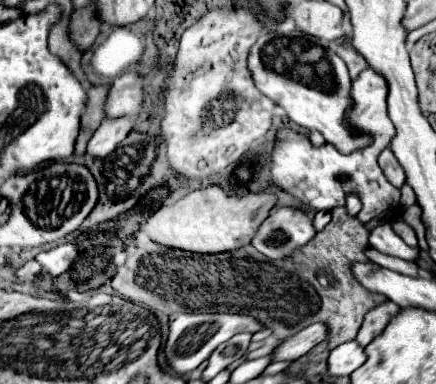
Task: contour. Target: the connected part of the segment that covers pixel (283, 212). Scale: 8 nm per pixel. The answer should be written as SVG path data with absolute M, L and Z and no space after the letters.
M280 206L264 220L256 232L252 246L268 258L284 258L292 250L304 246L316 234L312 216L294 206Z

